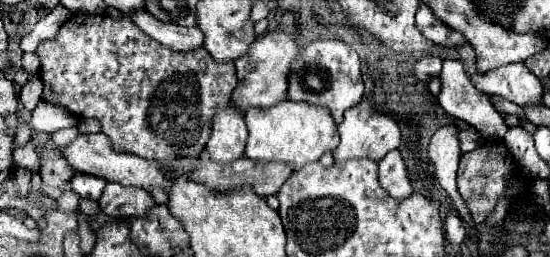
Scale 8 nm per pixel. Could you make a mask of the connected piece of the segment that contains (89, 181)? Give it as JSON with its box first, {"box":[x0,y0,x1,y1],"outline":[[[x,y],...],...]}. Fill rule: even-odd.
{"box":[70,174,106,200],"outline":[[[74,174],[74,178],[70,180],[72,184],[72,190],[76,194],[80,194],[82,198],[88,198],[88,200],[98,200],[102,196],[102,190],[106,186],[106,180],[104,178],[98,178],[98,176],[92,176],[92,174]]]}

